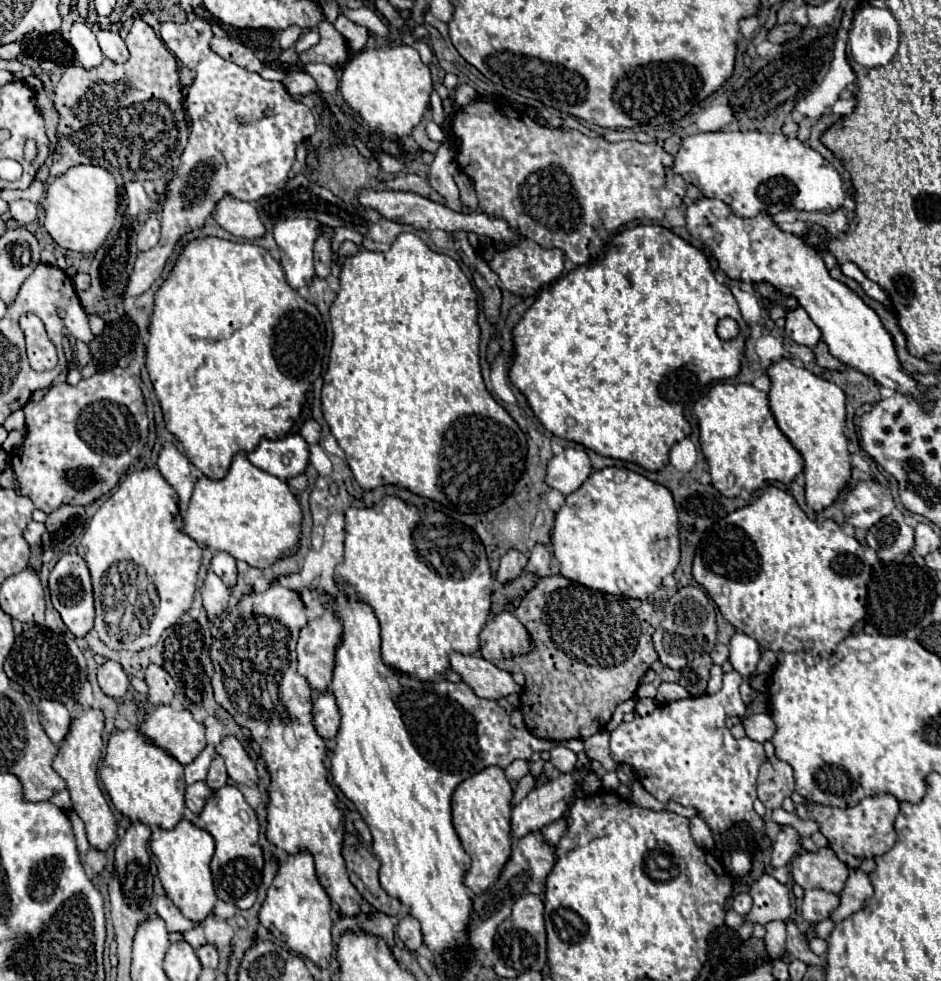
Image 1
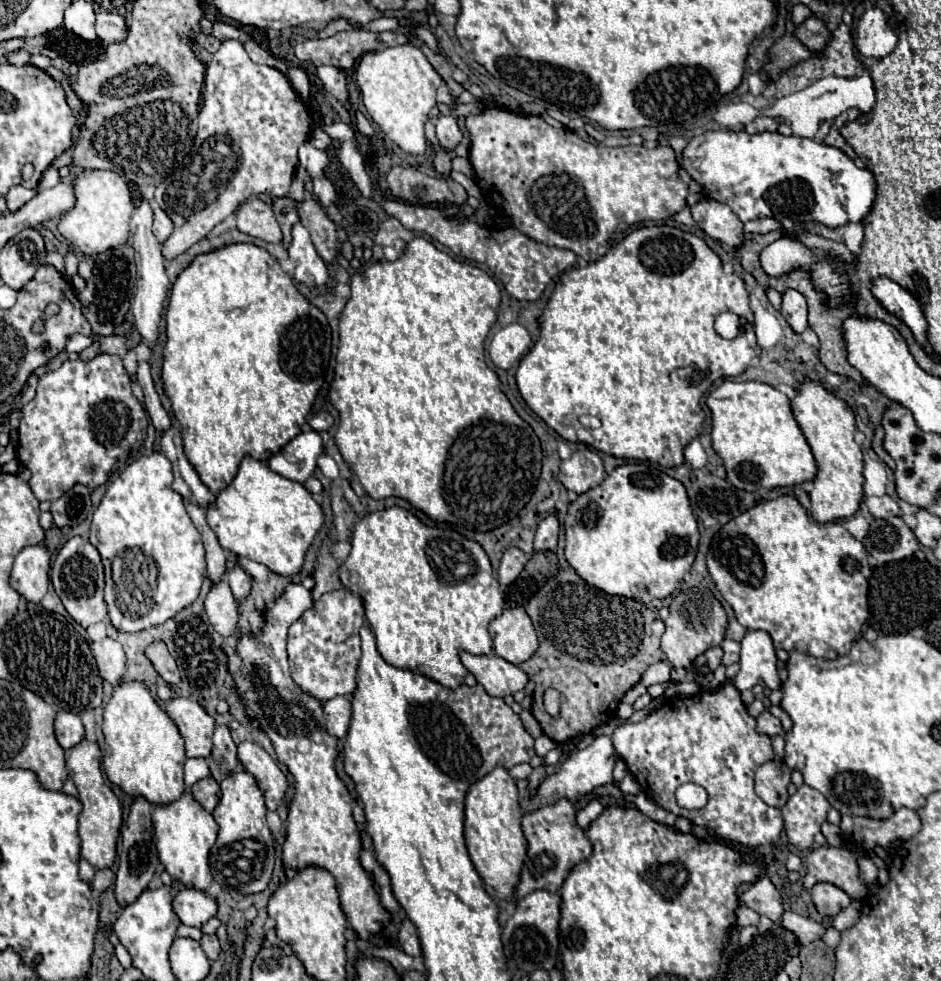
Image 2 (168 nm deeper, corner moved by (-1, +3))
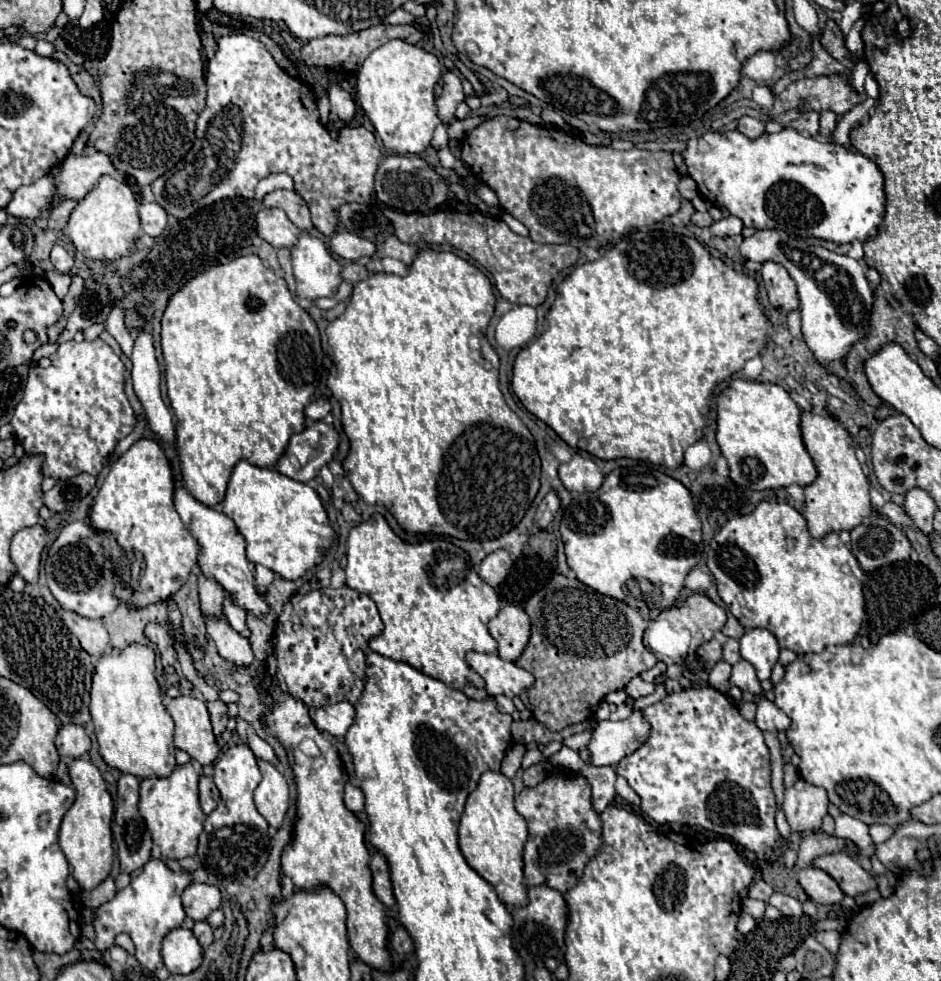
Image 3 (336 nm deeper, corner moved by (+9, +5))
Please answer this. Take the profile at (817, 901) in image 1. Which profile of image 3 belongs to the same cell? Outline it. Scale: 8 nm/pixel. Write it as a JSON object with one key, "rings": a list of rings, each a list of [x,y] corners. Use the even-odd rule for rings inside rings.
{"rings":[[[812,866],[798,872],[798,882],[804,888],[804,892],[808,894],[808,898],[814,900],[816,904],[832,906],[832,904],[838,904],[844,896],[844,892],[838,888],[838,884],[826,872],[812,868]]]}

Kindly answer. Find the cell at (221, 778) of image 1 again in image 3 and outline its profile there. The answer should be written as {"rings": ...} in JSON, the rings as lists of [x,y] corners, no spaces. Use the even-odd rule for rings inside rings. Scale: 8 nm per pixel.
{"rings":[[[222,700],[210,702],[210,704],[208,704],[208,712],[210,712],[210,722],[212,722],[212,728],[214,728],[214,734],[216,734],[216,738],[220,740],[220,734],[226,730],[226,722],[228,722],[226,704],[224,704]]]}

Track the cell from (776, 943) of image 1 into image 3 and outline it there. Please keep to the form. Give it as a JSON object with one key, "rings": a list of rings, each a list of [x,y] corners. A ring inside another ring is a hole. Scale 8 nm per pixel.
{"rings":[[[756,880],[756,882],[750,886],[748,896],[754,898],[754,900],[764,900],[764,902],[768,902],[768,898],[772,896],[772,892],[774,892],[774,890],[772,890],[764,880]]]}

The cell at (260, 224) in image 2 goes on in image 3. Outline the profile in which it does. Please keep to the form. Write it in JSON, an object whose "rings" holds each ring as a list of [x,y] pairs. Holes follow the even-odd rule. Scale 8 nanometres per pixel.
{"rings":[[[262,208],[256,214],[256,234],[276,248],[292,248],[298,242],[300,230],[288,220],[288,216],[280,208]]]}

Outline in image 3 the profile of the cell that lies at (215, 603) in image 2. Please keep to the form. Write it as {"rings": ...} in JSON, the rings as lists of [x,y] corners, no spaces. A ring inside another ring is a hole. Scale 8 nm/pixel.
{"rings":[[[204,616],[206,618],[206,630],[216,642],[216,648],[222,658],[238,664],[238,666],[248,666],[252,662],[252,650],[248,638],[240,638],[232,626],[228,626],[228,620],[224,616]]]}

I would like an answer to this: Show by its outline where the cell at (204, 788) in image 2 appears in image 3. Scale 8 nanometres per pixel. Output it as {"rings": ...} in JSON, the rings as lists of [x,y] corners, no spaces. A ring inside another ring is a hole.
{"rings":[[[200,776],[198,788],[200,788],[200,806],[202,806],[202,812],[210,814],[216,808],[216,804],[220,802],[220,792],[214,786],[212,778],[208,778],[208,776]]]}

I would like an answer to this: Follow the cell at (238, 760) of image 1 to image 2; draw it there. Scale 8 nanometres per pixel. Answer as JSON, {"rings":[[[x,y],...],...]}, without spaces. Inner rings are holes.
{"rings":[[[248,740],[238,744],[238,760],[248,772],[254,772],[254,776],[258,776],[258,782],[262,784],[262,790],[266,794],[268,810],[276,810],[288,788],[288,780],[278,764],[262,746]]]}

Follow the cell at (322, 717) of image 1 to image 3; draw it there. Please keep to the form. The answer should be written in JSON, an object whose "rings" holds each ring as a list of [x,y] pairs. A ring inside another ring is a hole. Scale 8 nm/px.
{"rings":[[[338,702],[338,704],[316,708],[314,714],[316,728],[336,738],[342,738],[346,730],[352,726],[352,722],[354,722],[354,706],[350,702]]]}

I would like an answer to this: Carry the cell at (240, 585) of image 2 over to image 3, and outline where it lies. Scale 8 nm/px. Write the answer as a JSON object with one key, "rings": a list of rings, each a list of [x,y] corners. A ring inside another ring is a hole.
{"rings":[[[228,594],[224,596],[222,608],[224,608],[224,616],[228,618],[230,626],[232,626],[236,632],[240,632],[242,636],[248,636],[248,628],[246,628],[246,622],[244,622],[246,614],[244,614],[244,610],[240,610],[240,606],[232,606],[232,598],[228,598]]]}

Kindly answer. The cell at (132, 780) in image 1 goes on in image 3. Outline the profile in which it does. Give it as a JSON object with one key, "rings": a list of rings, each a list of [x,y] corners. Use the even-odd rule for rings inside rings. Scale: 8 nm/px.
{"rings":[[[130,644],[118,654],[106,654],[104,658],[100,658],[94,670],[90,696],[92,696],[90,714],[94,722],[94,734],[104,762],[110,768],[116,768],[118,772],[134,774],[140,780],[168,778],[168,774],[172,774],[172,770],[176,768],[176,760],[174,760],[176,750],[172,744],[174,720],[170,718],[170,714],[162,704],[162,692],[154,678],[154,650],[140,644]]]}

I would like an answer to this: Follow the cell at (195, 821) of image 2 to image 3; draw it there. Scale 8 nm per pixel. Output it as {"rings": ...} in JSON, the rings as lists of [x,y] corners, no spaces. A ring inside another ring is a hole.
{"rings":[[[192,764],[174,768],[168,778],[146,778],[140,782],[140,816],[164,858],[190,858],[196,854],[198,836],[204,832],[204,812],[198,804],[198,772]]]}

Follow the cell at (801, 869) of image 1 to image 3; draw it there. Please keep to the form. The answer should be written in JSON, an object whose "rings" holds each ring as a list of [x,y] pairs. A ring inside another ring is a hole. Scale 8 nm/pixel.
{"rings":[[[832,852],[816,858],[812,866],[824,870],[828,876],[832,876],[840,890],[848,896],[858,896],[870,888],[876,888],[874,876],[864,872],[860,864],[856,864],[848,854],[844,852]]]}

